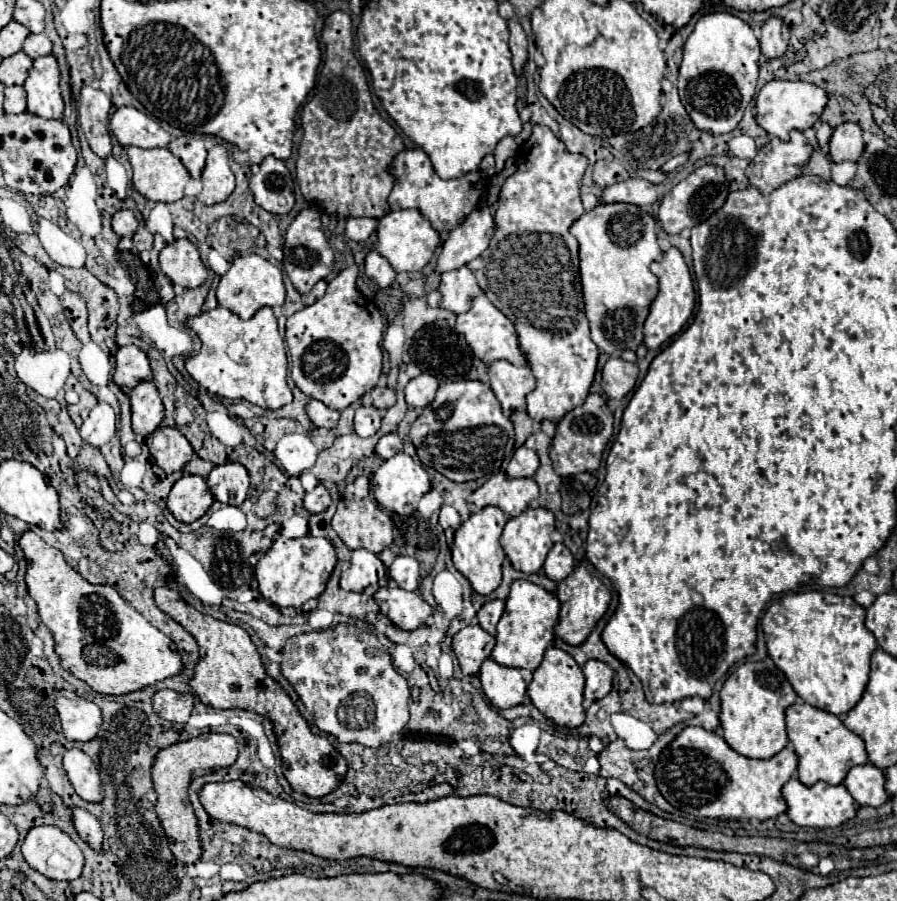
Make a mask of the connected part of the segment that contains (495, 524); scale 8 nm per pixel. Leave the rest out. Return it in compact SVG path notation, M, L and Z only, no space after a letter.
M483 507L479 513L473 513L467 521L461 523L461 527L455 531L453 539L453 565L455 569L471 583L471 587L479 595L489 595L501 585L501 565L505 561L503 547L499 543L499 537L503 533L503 527L507 523L507 515L499 507Z

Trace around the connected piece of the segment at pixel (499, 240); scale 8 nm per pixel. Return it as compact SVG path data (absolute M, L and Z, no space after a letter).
M535 125L533 135L525 143L531 143L531 151L517 165L517 171L505 179L499 193L499 209L495 213L497 229L491 245L467 267L477 277L489 301L511 319L517 329L519 347L537 379L537 387L527 395L527 413L537 421L559 421L567 411L585 403L599 359L599 349L589 335L589 319L581 293L579 247L577 239L569 233L571 225L585 213L579 199L579 181L587 169L587 157L569 153L545 125Z

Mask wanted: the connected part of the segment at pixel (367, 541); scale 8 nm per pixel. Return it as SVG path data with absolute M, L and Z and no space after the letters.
M357 477L355 481L345 485L345 489L343 489L343 493L339 497L337 513L333 515L331 525L333 525L333 529L337 531L337 535L343 539L343 543L349 549L363 547L363 549L379 555L393 541L393 521L387 515L387 511L383 511L379 507L379 503L373 499L367 477Z

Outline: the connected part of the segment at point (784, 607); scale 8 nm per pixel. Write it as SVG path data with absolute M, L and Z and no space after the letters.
M823 591L781 595L767 607L761 629L769 657L807 705L833 715L855 707L869 681L869 657L877 641L865 627L865 609L853 597Z

